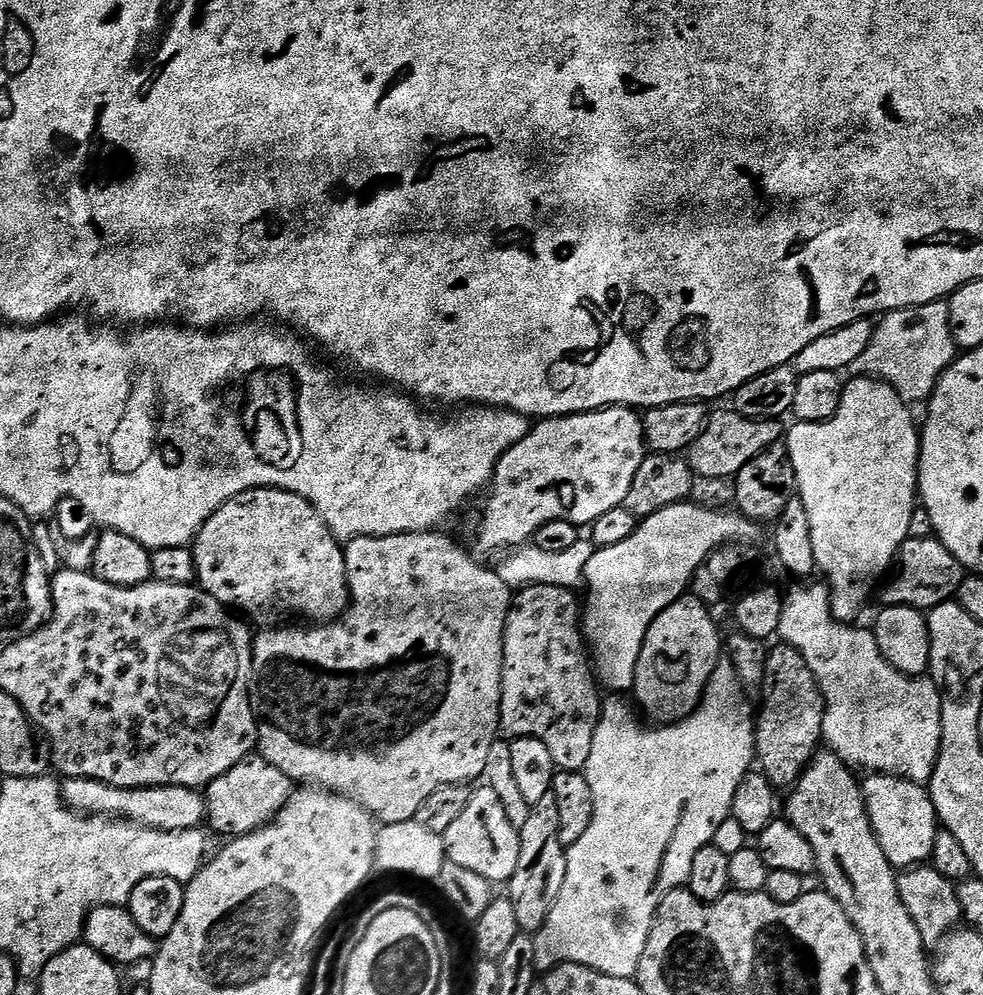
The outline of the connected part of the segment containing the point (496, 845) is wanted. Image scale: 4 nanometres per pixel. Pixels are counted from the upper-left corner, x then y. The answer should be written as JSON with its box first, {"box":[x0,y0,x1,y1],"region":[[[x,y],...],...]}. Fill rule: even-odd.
{"box":[442,786,520,886],"region":[[[480,786],[472,792],[470,802],[466,802],[466,810],[462,810],[462,814],[450,825],[450,830],[443,832],[442,839],[447,860],[458,862],[458,866],[466,870],[474,870],[474,874],[482,874],[482,878],[489,880],[493,886],[507,885],[514,870],[518,870],[520,829],[506,818],[506,810],[498,794],[487,786]]]}

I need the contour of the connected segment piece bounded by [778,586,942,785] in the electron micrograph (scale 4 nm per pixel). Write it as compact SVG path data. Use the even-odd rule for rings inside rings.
M827 587L796 588L782 601L779 639L799 650L802 658L806 658L824 696L823 743L853 769L865 768L868 774L897 776L915 784L927 785L940 756L942 738L942 693L935 682L931 678L906 676L890 666L880 652L875 631L852 628L856 626L837 620L832 614Z

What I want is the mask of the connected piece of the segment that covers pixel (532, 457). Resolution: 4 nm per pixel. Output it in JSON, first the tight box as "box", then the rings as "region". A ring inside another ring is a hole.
{"box":[476,408,646,552],"region":[[[599,408],[596,412],[579,412],[573,416],[553,416],[541,419],[496,464],[492,483],[483,497],[480,517],[476,520],[476,540],[488,552],[499,548],[515,550],[533,539],[534,530],[546,522],[565,520],[577,526],[591,526],[606,510],[623,505],[638,466],[646,455],[644,421],[635,408]]]}

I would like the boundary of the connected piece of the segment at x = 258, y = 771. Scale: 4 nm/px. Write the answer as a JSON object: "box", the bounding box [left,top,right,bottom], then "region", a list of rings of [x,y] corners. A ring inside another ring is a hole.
{"box":[206,754,294,838],"region":[[[259,754],[246,757],[206,786],[206,824],[223,838],[245,836],[268,824],[282,810],[294,791],[293,777]]]}

